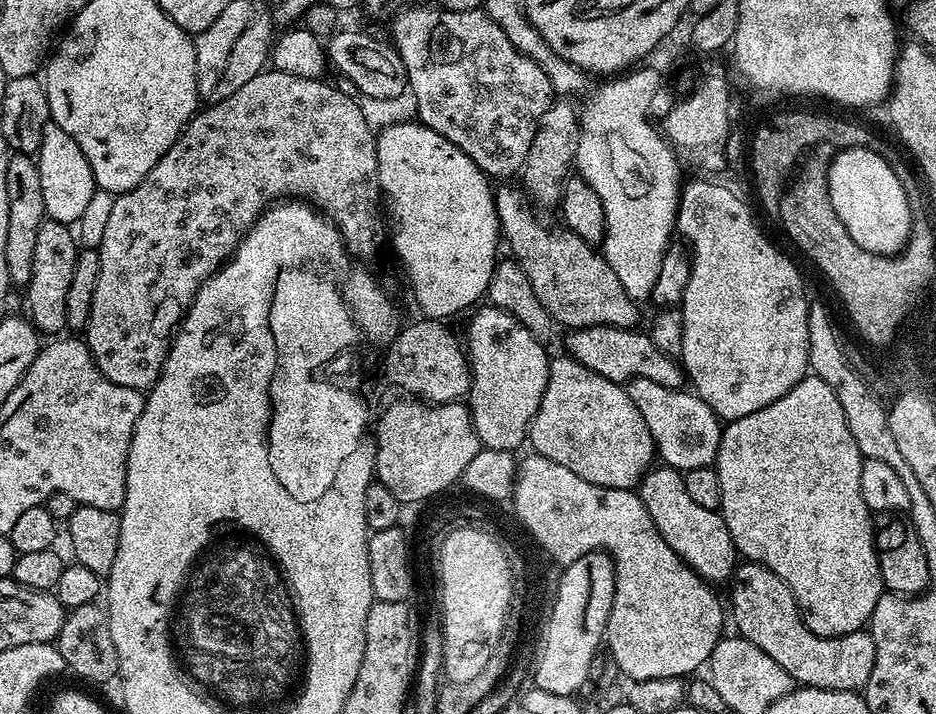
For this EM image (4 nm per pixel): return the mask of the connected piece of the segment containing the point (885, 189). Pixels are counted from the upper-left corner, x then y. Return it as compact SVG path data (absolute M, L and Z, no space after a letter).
M864 148L837 151L828 166L828 184L834 211L858 246L879 256L903 252L912 232L912 207L908 205L904 187L883 156Z

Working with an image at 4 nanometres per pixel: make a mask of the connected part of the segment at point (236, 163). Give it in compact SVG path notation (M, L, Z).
M263 70L252 78L246 86L238 90L228 98L216 103L209 103L209 108L201 107L196 115L189 120L180 137L166 150L166 154L138 186L134 186L129 192L121 192L115 197L110 218L107 219L106 232L98 247L100 253L100 269L98 270L98 286L94 289L94 302L90 306L90 318L86 329L86 343L98 370L110 382L118 386L130 386L134 390L147 393L148 389L158 382L160 371L164 369L164 363L168 357L168 349L172 347L172 338L178 325L184 319L184 313L192 305L193 298L198 290L206 283L208 277L224 265L225 260L235 252L236 247L244 241L244 235L253 228L261 212L277 202L295 198L300 202L307 202L315 206L328 219L336 224L341 238L347 244L351 255L360 262L370 262L380 252L380 247L386 244L386 220L382 215L382 193L380 191L380 179L378 178L378 150L376 149L376 132L368 125L364 112L360 109L361 101L355 95L347 96L339 92L332 84L324 84L323 79L307 80L298 78L289 72L277 72L275 70Z

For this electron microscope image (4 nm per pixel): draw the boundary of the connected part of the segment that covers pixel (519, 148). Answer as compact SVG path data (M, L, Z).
M409 6L399 9L392 18L392 37L390 37L390 40L396 49L396 53L400 55L406 66L410 96L416 99L417 114L415 113L415 115L418 117L419 123L425 124L427 128L438 130L438 134L442 134L442 138L454 142L454 146L458 146L458 150L466 153L484 171L485 176L489 178L512 176L515 172L517 175L523 169L526 154L530 154L530 142L534 142L534 134L538 130L540 119L546 114L549 106L554 103L552 83L548 75L542 70L542 66L538 66L538 62L534 62L530 57L519 52L514 46L514 42L510 42L510 38L506 38L506 34L502 34L498 22L494 22L489 18L488 13L483 10L455 12L454 10L446 10L435 6L429 6L429 8Z

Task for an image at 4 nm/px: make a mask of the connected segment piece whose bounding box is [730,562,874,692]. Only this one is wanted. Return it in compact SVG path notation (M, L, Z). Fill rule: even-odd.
M744 562L732 573L732 608L730 604L730 620L736 623L735 631L745 640L754 642L758 650L770 654L786 674L797 685L806 688L821 688L822 690L846 690L860 692L868 684L870 670L874 670L874 638L871 631L861 630L845 636L819 636L804 625L804 617L800 615L800 607L792 592L778 574L774 574L764 564Z

